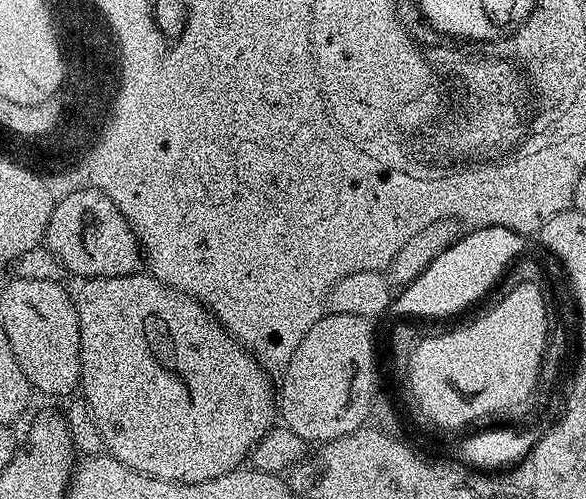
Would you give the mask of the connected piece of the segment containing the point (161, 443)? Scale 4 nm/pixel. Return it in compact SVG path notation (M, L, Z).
M136 273L108 279L88 279L82 286L79 299L77 295L81 395L97 421L97 429L103 438L104 448L126 467L131 467L142 475L151 475L154 479L167 479L171 483L200 483L236 470L242 464L239 462L242 459L244 462L250 456L257 441L261 441L261 437L273 425L277 415L277 391L274 386L271 388L272 376L264 371L254 354L248 351L234 335L229 334L202 303L198 303L185 291L166 287L150 273Z

